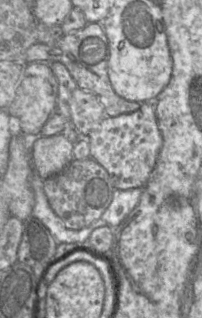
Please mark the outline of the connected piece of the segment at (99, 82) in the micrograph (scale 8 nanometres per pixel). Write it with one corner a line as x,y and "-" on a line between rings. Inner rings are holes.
87,23
82,29
63,35
51,44
35,43
23,54
20,62
60,62
66,66
77,87
91,92
97,96
104,107
105,116
118,116
123,113
131,113
140,107
140,103
130,101
119,96
113,89
108,76
108,62
110,50
107,36
102,23

